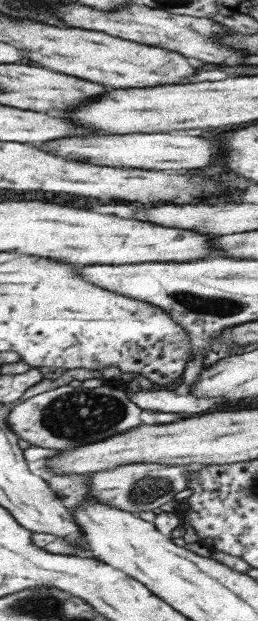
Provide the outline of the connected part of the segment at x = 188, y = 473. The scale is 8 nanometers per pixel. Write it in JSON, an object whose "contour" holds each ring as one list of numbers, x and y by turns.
{"contour":[[136,463,117,466,92,475,92,495,96,501,138,514,161,508,165,503,175,500,175,495,190,489,192,474,199,476,205,464,167,465,161,463]]}

